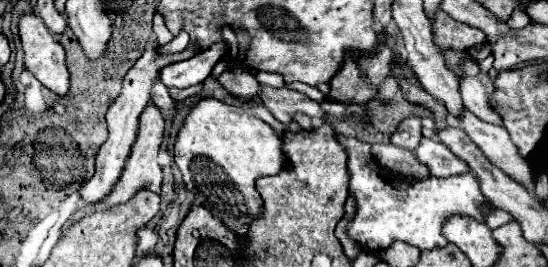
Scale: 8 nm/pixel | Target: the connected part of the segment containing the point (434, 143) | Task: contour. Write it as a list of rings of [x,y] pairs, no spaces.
[[[422,138],[418,148],[414,150],[414,156],[420,164],[424,164],[430,172],[430,176],[440,178],[440,176],[452,176],[452,174],[462,174],[468,172],[468,166],[460,162],[444,144],[436,138]]]

